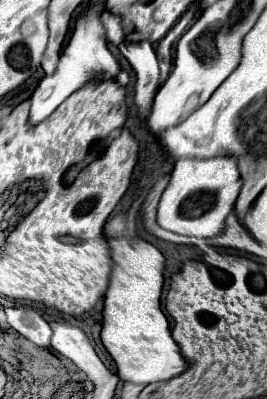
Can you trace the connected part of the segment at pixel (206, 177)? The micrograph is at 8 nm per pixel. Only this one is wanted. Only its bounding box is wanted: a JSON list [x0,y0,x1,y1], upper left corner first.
[157,157,241,237]

